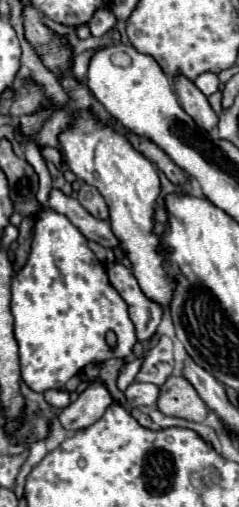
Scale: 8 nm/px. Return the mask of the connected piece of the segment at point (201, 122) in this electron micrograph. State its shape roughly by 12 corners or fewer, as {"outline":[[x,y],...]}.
{"outline":[[176,77],[178,101],[200,129],[212,133],[218,117],[204,93]]}

